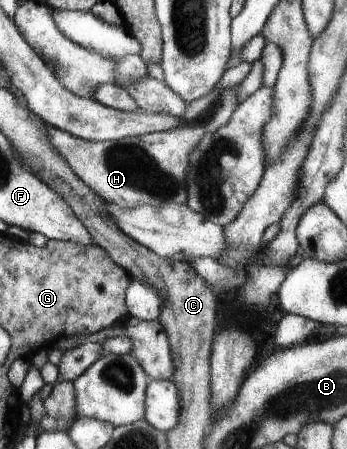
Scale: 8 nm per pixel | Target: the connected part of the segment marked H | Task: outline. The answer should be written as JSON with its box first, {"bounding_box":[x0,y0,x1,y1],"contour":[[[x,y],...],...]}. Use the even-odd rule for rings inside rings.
{"bounding_box":[47,86,236,208],"contour":[[[236,86],[232,88],[222,88],[216,90],[212,87],[204,96],[200,96],[196,100],[188,101],[184,112],[177,116],[178,126],[167,131],[156,131],[143,134],[142,136],[124,137],[115,141],[89,141],[81,139],[65,130],[47,126],[49,142],[53,145],[74,176],[95,192],[103,201],[112,202],[118,208],[134,208],[136,205],[152,205],[158,206],[164,202],[174,202],[185,204],[186,202],[186,166],[188,166],[188,156],[194,150],[194,146],[198,144],[198,140],[206,134],[206,132],[214,132],[216,128],[224,126],[230,118],[230,114],[236,105]]]}

